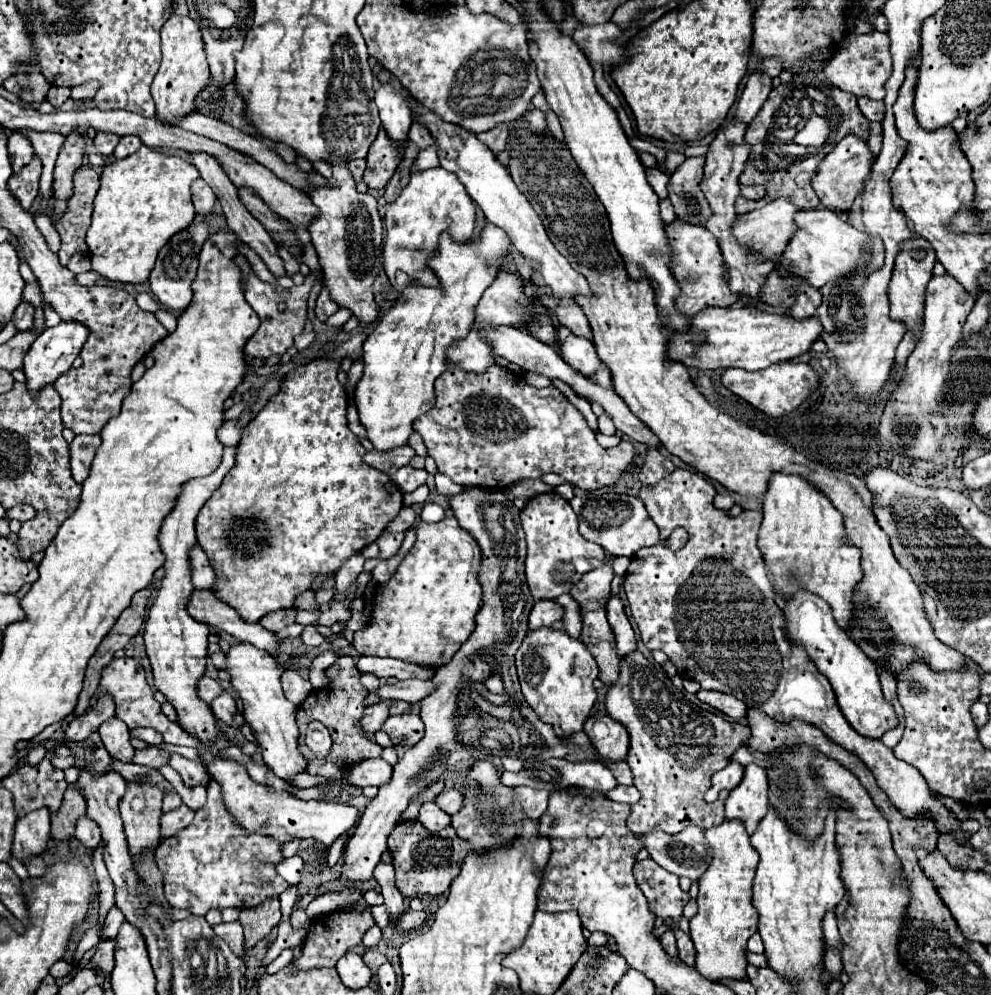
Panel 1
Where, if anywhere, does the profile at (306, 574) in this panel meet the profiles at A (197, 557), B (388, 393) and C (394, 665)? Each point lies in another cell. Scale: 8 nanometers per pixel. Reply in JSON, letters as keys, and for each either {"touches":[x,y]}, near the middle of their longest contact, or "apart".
{"A":{"touches":[209,563]},"B":{"touches":[361,346]},"C":"apart"}

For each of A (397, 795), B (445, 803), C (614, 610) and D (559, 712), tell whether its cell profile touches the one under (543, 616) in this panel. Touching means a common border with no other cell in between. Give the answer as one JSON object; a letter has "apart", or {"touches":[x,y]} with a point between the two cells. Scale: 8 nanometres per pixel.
{"A":{"touches":[528,617]},"B":"apart","C":"apart","D":{"touches":[539,628]}}

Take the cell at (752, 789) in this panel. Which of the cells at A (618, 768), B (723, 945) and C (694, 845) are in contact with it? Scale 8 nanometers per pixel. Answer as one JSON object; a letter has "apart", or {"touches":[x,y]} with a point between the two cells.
{"A":"apart","B":{"touches":[742,824]},"C":"apart"}

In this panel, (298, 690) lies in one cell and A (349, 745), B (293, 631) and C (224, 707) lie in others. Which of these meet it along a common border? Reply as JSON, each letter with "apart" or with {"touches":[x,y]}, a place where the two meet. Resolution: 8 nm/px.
{"A":{"touches":[305,698]},"B":"apart","C":"apart"}

